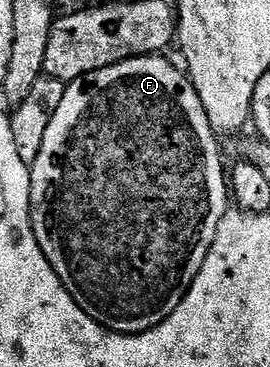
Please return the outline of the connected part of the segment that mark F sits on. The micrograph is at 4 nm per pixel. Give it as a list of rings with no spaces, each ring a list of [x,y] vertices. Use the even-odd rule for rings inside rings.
[[[163,54],[134,56],[132,60],[90,72],[80,80],[70,81],[65,90],[65,98],[61,98],[61,106],[57,106],[57,114],[53,114],[53,122],[49,122],[49,130],[45,130],[41,154],[37,154],[34,164],[30,165],[31,225],[49,266],[53,266],[57,278],[61,278],[65,290],[69,290],[77,306],[81,306],[89,318],[114,332],[144,332],[165,322],[165,318],[177,310],[193,278],[197,278],[197,270],[201,270],[213,246],[221,218],[226,216],[229,207],[229,180],[225,175],[225,164],[223,168],[219,144],[215,141],[218,140],[217,133],[211,129],[205,106],[201,106],[201,98],[191,77],[178,63],[170,64],[165,57]]]

